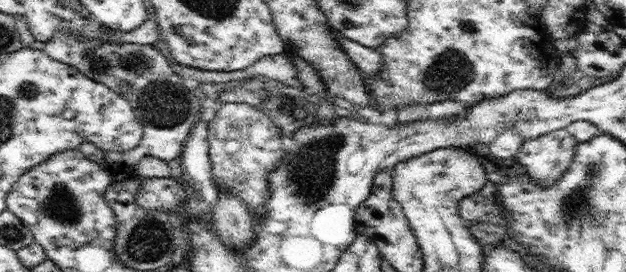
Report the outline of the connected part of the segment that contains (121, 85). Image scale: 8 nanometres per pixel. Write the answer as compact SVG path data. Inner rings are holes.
M58 33L45 43L45 51L53 60L73 66L87 78L102 82L119 96L125 97L132 106L144 134L140 144L128 151L106 151L89 142L83 142L79 150L107 172L132 170L144 156L156 156L162 161L182 156L192 128L200 119L202 105L191 84L175 73L168 54L162 45L105 42L83 39L70 33Z

